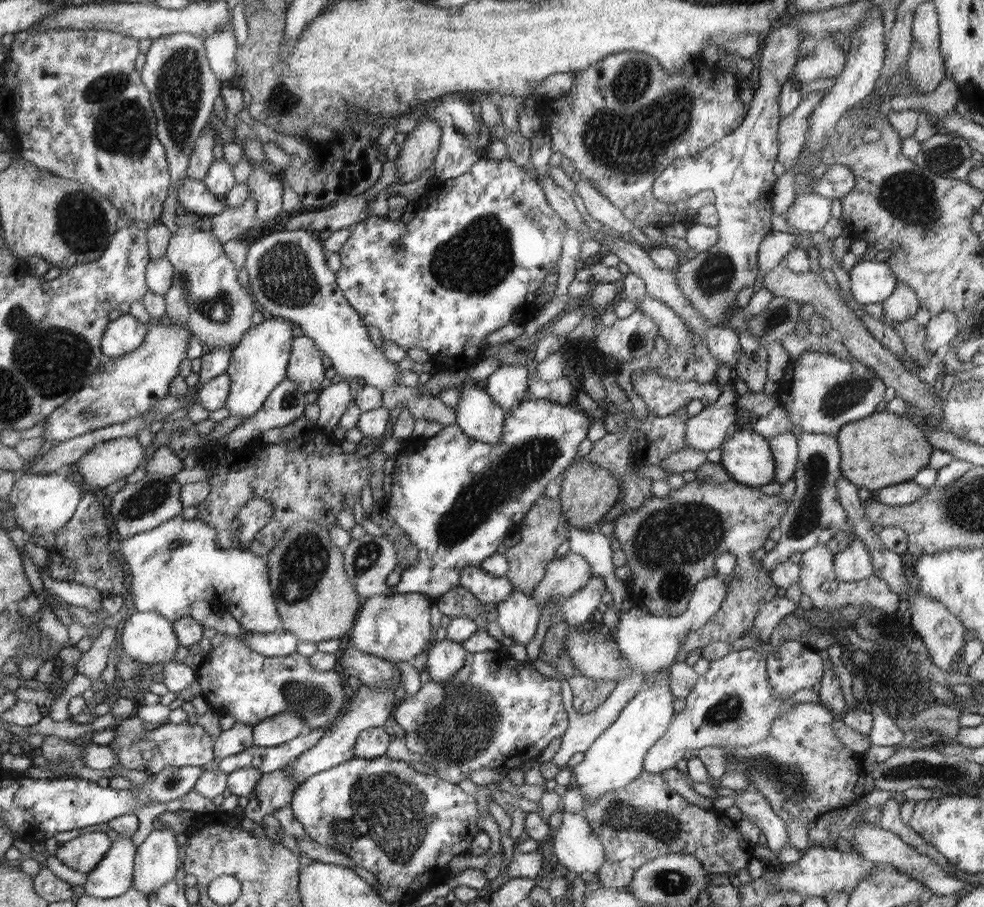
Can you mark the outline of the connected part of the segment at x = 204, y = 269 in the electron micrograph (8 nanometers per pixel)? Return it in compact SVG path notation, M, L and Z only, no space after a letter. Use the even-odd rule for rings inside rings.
M186 225L171 236L165 258L173 264L174 271L171 287L166 294L163 294L166 315L171 322L184 325L191 336L195 336L209 350L215 350L219 346L236 347L244 333L252 327L253 314L259 308L249 288L238 282L238 270L232 264L232 260L224 254L222 244L214 238L214 234L196 230L194 225Z

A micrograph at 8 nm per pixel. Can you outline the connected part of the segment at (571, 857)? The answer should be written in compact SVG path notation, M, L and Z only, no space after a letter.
M564 813L558 831L551 833L558 862L576 874L593 872L605 864L603 844L593 833L584 813Z

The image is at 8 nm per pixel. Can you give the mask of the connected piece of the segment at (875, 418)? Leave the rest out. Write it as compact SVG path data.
M887 410L876 411L865 419L845 424L836 437L841 453L841 476L850 480L858 489L878 491L912 481L922 468L929 467L928 458L933 454L931 442L926 440L916 424L912 424L911 418Z

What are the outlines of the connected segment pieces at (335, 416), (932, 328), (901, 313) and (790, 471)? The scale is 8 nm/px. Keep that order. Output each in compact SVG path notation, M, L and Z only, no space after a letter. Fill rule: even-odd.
M348 379L336 384L331 383L325 389L322 389L316 404L320 407L318 426L323 431L333 431L332 428L339 423L342 414L353 404Z
M940 312L940 315L931 318L925 326L925 347L930 352L943 351L948 342L954 339L959 332L958 320L954 312Z
M898 283L889 298L881 303L883 317L889 322L912 320L921 308L916 292L904 283Z
M793 432L767 438L776 463L773 482L784 485L793 478L798 462L799 448Z

